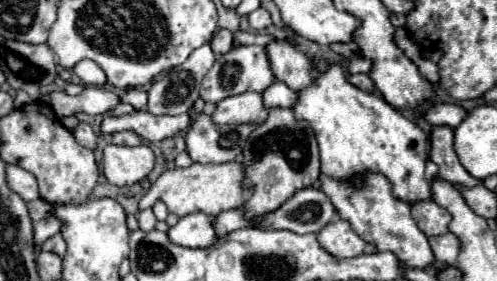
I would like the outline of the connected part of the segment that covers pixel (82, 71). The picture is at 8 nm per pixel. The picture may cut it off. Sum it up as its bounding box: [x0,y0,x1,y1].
[73,61,107,87]

